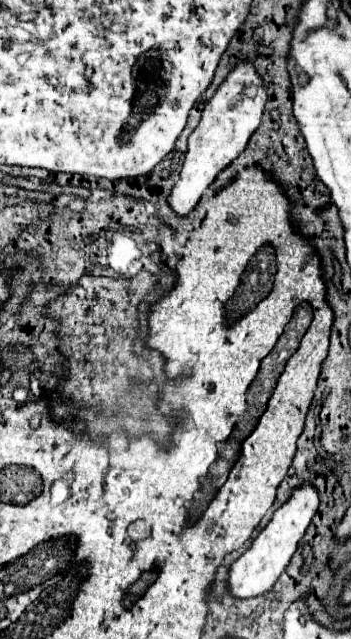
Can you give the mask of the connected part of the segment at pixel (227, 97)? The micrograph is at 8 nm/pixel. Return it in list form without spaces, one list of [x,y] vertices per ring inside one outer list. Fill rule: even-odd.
[[[250,59],[240,61],[228,77],[222,81],[210,103],[202,111],[198,127],[188,137],[188,151],[168,203],[178,215],[188,215],[200,201],[206,187],[216,179],[216,175],[230,165],[246,147],[250,135],[258,129],[264,105],[268,101],[268,87]]]

